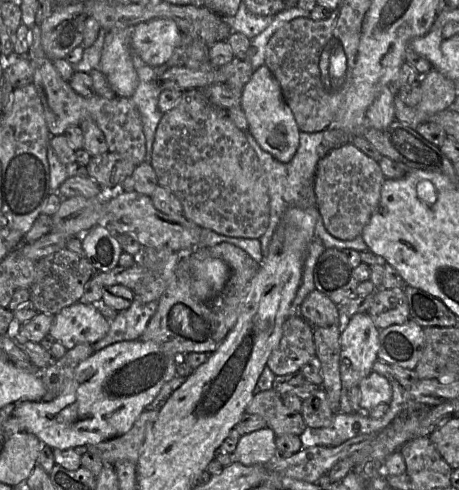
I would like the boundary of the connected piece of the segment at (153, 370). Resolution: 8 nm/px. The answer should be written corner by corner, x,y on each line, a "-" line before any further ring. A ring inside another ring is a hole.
122,341
101,350
81,362
75,369
71,383
50,402
23,401
16,403
12,416
24,425
26,432
34,434
52,449
73,449
77,446
97,444
127,433
162,386
177,376
177,357
151,341

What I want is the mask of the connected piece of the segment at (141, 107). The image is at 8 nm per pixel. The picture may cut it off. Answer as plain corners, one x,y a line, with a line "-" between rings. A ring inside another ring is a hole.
132,51
132,60
139,83
131,99
141,115
146,145
145,162
150,163
156,129
163,115
158,107
158,99
162,91
159,78
168,68
167,63
160,67
152,67
134,51

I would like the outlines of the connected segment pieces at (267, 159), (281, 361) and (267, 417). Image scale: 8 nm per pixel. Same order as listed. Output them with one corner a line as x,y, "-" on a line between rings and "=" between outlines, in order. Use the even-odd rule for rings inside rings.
248,129
243,132
245,133
250,146
256,153
259,163
264,171
269,193
269,224
265,233
259,238
263,257
265,257
264,251
268,251
265,249
267,239
272,239
281,221
283,213
291,206
297,206
306,209
313,217
316,218
314,239
320,239
322,241
322,244
326,248
335,247
340,250
349,248
359,252
369,250
369,247
361,236
358,236
352,240
340,240
332,236
325,229
323,221
317,209
316,197
313,188
314,174
318,161
322,157
324,157
330,150
349,143
351,138
355,136
350,136
340,130
335,129
325,129
323,131
315,133
300,131
299,146
297,148
297,151
288,163
282,163
276,160
270,153
263,150
=
291,313
283,324
278,346
271,353
267,367
276,376
298,371
316,356
313,327
298,313
=
273,389
253,395
245,412
261,416
266,427
272,429
276,436
301,436
307,427
302,414
287,408
282,402
282,396

